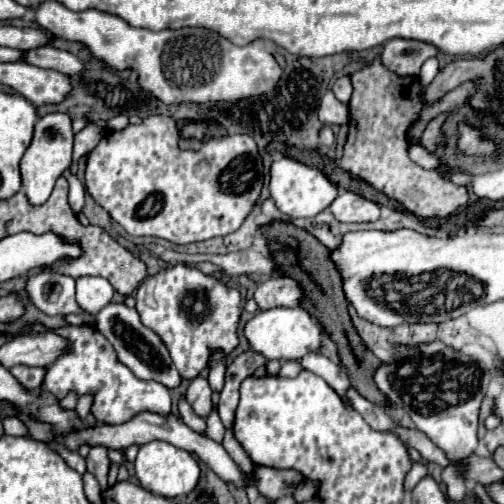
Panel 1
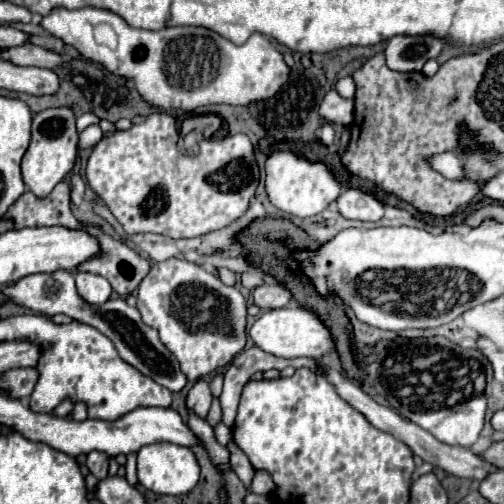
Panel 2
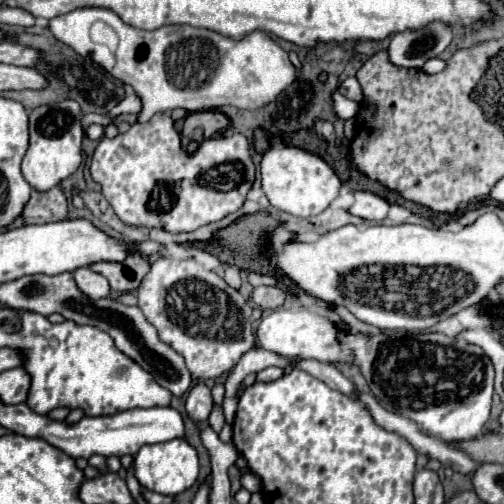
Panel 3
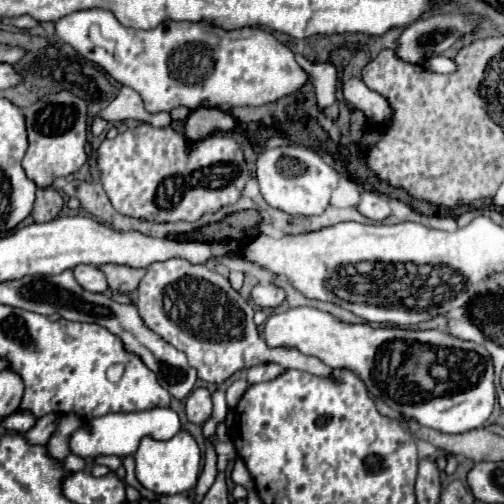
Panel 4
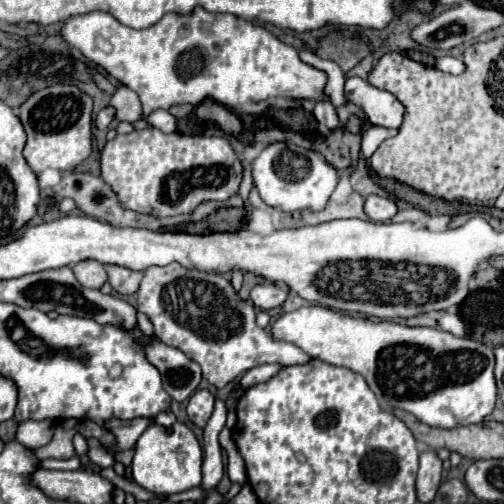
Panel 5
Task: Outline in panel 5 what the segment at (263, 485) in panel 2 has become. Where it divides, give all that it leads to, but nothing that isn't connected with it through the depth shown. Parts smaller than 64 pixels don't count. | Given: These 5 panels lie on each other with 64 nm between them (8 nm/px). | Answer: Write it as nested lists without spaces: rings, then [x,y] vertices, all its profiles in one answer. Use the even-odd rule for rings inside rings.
[[[224,428],[224,430],[220,432],[220,446],[222,446],[222,450],[225,451],[228,457],[227,474],[230,476],[230,482],[238,482],[238,484],[246,482],[244,460],[242,460],[242,456],[240,456],[240,452],[238,452],[238,448],[236,444],[234,444],[228,428]]]

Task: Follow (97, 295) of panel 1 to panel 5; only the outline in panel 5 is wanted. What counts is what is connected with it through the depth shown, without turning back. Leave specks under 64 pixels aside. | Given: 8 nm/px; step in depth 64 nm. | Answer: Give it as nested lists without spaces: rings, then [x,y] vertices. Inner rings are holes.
[[[82,260],[82,262],[74,264],[72,270],[74,270],[76,280],[86,288],[100,288],[108,280],[104,264],[96,262],[96,260]]]

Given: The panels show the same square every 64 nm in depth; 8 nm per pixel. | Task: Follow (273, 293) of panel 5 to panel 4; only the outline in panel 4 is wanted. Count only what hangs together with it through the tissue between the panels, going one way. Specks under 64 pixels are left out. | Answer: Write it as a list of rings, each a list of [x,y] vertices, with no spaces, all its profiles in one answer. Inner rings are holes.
[[[258,284],[258,286],[252,288],[250,298],[252,298],[252,302],[258,308],[262,308],[262,310],[274,310],[274,308],[278,308],[284,302],[286,294],[276,284]]]

